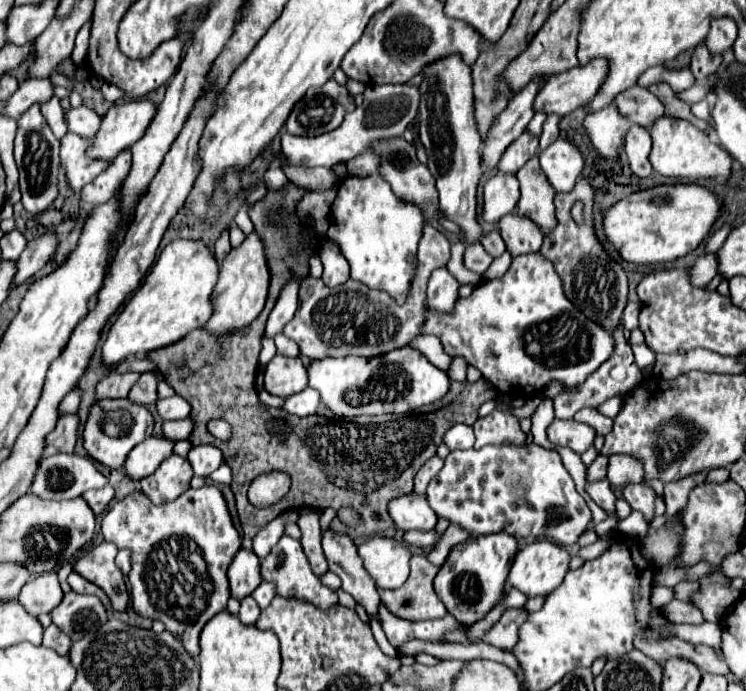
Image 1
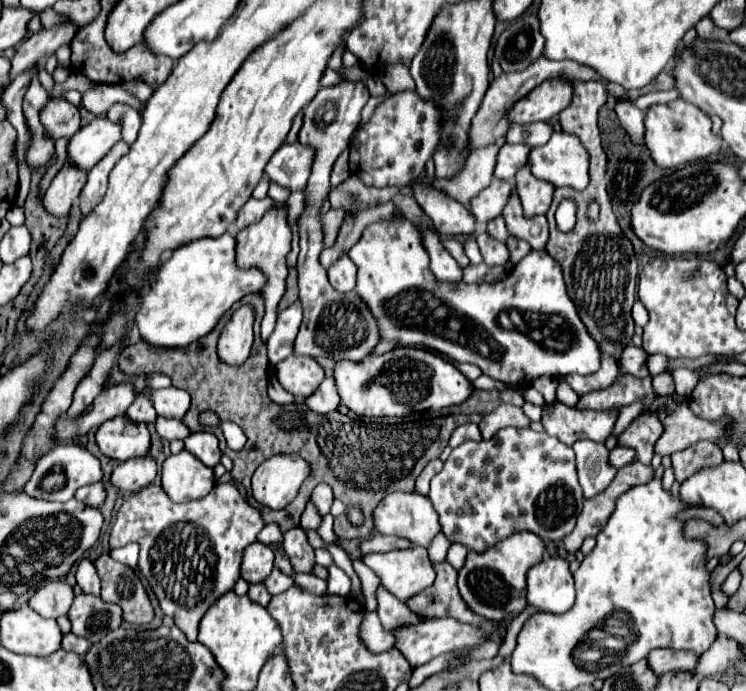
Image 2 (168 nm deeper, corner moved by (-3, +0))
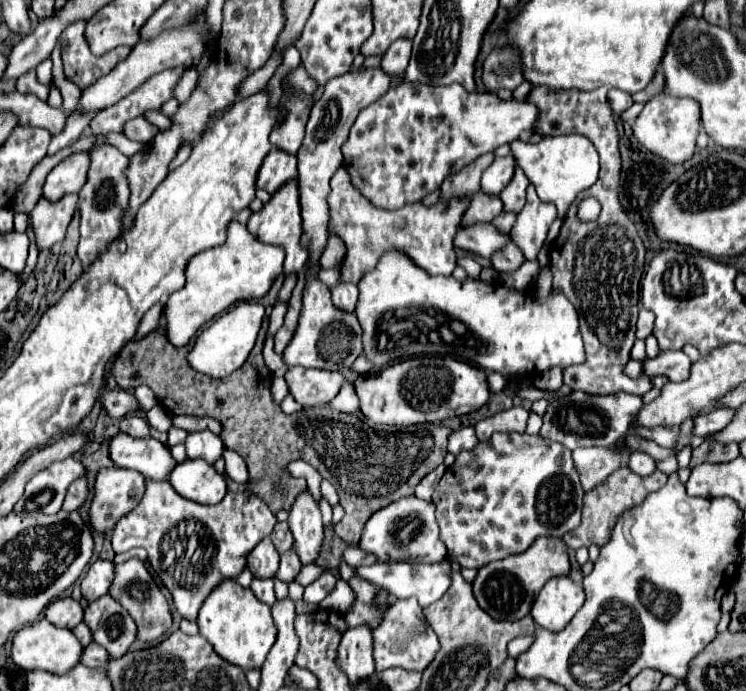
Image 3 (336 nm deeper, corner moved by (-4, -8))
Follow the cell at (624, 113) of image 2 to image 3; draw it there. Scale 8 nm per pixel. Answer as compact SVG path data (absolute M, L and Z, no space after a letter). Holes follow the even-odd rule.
M611 89L609 95L607 95L607 101L609 101L615 115L621 115L623 111L627 111L633 105L631 95L625 93L625 91L619 91L619 89Z

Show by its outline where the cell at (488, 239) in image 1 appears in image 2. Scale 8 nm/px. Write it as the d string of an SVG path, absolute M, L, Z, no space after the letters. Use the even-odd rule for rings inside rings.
M500 215L500 217L496 217L496 219L492 219L492 221L488 221L488 229L486 229L492 237L496 237L498 241L506 241L506 237L510 235L508 233L508 229L506 229L506 225L504 225L504 217Z

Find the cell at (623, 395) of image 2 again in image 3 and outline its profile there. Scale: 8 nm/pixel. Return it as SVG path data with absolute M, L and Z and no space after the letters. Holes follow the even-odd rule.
M607 87L595 89L595 91L581 91L581 89L565 89L565 93L549 93L549 89L533 89L529 95L529 101L539 107L539 119L535 123L535 129L541 135L565 135L569 133L569 127L573 127L575 133L581 133L587 137L601 159L601 171L597 183L579 195L579 201L583 197L595 197L601 203L601 215L593 223L571 223L571 207L569 213L563 219L563 227L559 237L549 249L549 267L553 273L553 287L561 289L565 297L573 303L573 307L579 313L579 323L581 323L581 333L585 341L585 351L587 351L587 361L585 365L573 365L563 371L563 381L575 391L585 391L593 395L609 395L609 393L631 393L643 397L647 391L651 391L651 381L649 383L635 383L627 375L623 375L623 365L629 361L629 351L635 343L635 321L637 321L637 299L639 299L639 279L643 275L643 265L645 265L645 247L643 241L637 235L635 223L623 213L619 205L619 171L621 171L621 157L619 157L619 137L615 129L615 121L607 103Z

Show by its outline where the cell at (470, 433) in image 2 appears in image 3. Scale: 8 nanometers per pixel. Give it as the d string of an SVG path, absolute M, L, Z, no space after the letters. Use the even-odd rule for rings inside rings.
M463 427L459 431L453 431L453 435L449 437L449 453L459 455L463 449L473 449L477 445L477 435L473 427Z

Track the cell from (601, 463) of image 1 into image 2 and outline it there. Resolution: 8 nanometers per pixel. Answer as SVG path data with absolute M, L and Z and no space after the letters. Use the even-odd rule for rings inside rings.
M616 447L616 449L612 449L610 453L612 453L610 461L612 461L612 465L618 467L618 469L624 467L624 465L628 465L628 463L632 463L634 457L636 457L636 451L634 451L632 447Z

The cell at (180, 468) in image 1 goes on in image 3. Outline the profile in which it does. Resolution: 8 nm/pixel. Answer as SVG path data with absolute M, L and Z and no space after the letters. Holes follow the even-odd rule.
M185 459L183 463L177 463L173 473L169 473L169 483L181 497L203 505L215 505L227 493L225 477L201 459Z

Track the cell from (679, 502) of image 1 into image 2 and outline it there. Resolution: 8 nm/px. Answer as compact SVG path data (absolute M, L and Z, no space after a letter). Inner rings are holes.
M698 441L684 451L672 455L672 467L676 473L676 481L688 479L692 473L700 471L700 467L712 467L724 461L722 449L714 441Z

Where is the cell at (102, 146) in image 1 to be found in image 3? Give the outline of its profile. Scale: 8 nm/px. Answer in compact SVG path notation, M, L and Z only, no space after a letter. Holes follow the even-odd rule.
M89 151L65 157L49 175L43 185L43 195L51 201L61 199L65 193L77 193L85 183L89 169Z

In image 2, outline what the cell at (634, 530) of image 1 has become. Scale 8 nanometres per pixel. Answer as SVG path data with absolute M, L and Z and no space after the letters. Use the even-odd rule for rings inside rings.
M538 377L538 379L536 379L536 383L532 383L532 387L534 387L536 391L540 391L548 403L552 403L552 401L554 401L556 385L558 385L558 381L556 381L556 379L552 379L552 377Z

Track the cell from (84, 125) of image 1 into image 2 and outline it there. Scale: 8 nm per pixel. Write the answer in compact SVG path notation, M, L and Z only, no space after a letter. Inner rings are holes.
M50 99L40 111L40 123L48 139L72 137L80 129L80 111L66 99Z

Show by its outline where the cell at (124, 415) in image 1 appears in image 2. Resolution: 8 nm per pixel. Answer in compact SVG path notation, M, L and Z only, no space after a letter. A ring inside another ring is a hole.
M126 415L106 421L96 433L96 443L106 457L116 461L146 457L152 445L146 425L126 421Z

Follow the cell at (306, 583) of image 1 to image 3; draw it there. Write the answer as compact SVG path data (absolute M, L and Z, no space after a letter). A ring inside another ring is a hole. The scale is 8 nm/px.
M309 491L301 493L289 513L289 529L295 541L295 553L301 565L315 563L323 545L323 525L319 505L313 501Z

